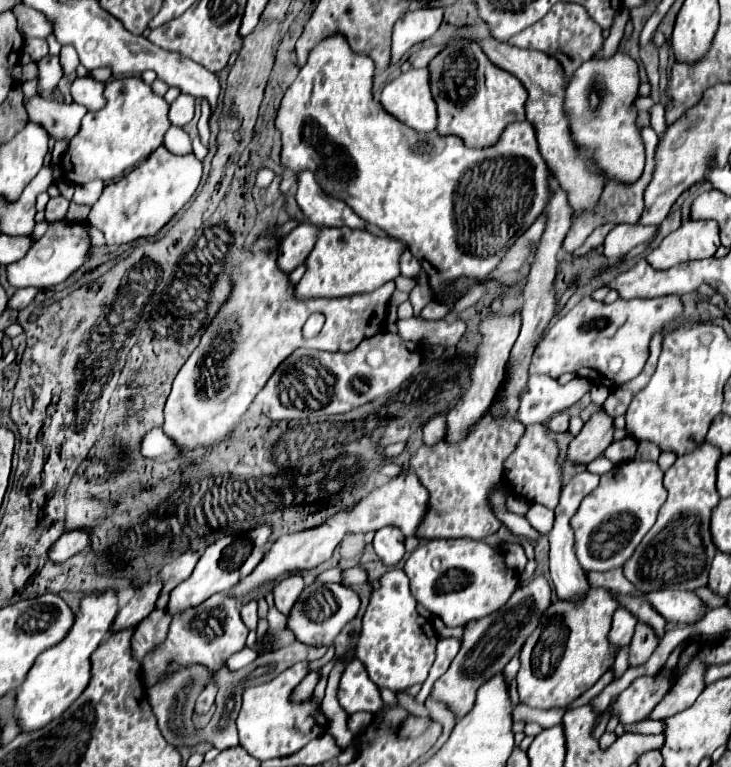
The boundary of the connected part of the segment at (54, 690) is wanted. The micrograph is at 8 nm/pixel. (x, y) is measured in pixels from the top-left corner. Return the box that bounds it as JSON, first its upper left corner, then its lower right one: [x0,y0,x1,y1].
[15,591,117,733]

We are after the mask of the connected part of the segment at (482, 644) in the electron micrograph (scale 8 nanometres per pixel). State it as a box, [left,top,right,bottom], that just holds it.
[431,575,551,719]

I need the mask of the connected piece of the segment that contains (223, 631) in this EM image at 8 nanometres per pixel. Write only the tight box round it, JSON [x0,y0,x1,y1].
[143,593,249,687]

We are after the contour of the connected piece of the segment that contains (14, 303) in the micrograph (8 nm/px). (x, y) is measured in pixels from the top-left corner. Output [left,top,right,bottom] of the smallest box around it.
[9,287,37,309]

